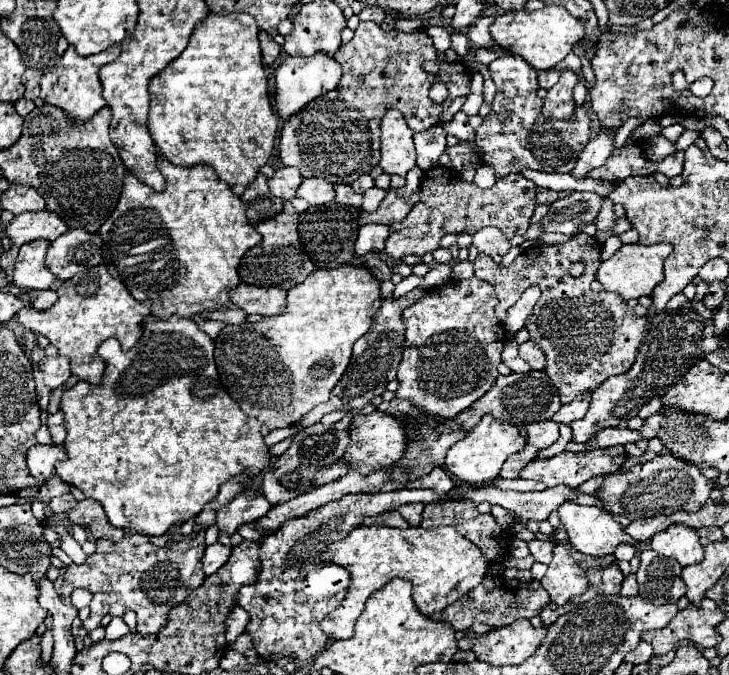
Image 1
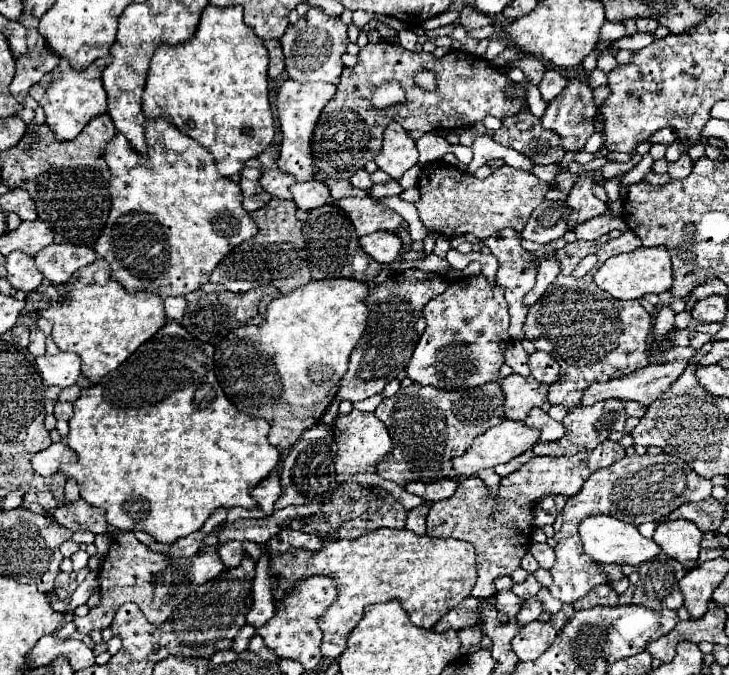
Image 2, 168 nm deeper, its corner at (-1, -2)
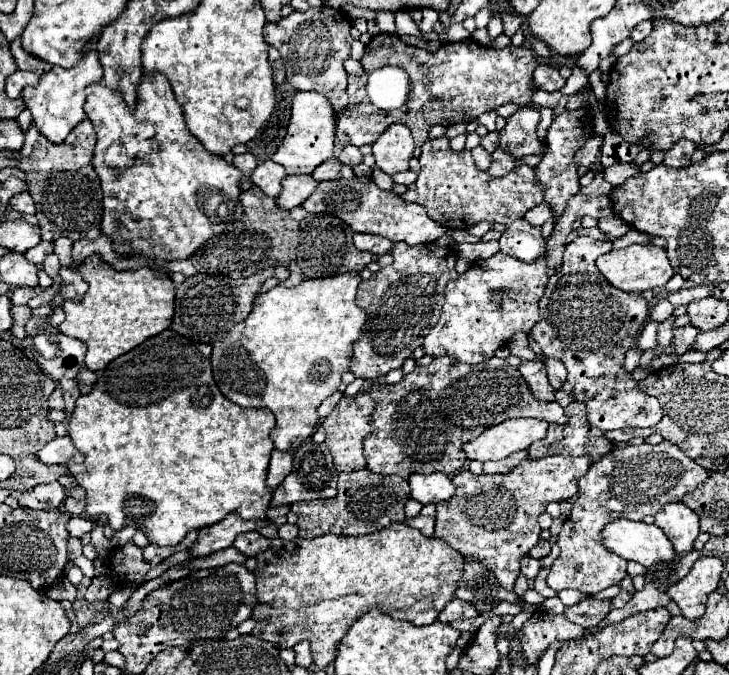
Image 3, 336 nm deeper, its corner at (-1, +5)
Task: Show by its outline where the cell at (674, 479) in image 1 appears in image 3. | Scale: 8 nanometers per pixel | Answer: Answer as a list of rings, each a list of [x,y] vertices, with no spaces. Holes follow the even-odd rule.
[[[667,440],[657,446],[643,442],[641,446],[613,448],[601,462],[593,462],[589,472],[579,480],[577,500],[557,538],[561,554],[549,570],[547,584],[555,592],[573,588],[589,596],[619,584],[625,576],[627,560],[603,550],[599,538],[601,528],[613,518],[643,520],[647,514],[657,514],[665,504],[681,502],[687,492],[695,490],[707,478],[709,470],[701,468]]]

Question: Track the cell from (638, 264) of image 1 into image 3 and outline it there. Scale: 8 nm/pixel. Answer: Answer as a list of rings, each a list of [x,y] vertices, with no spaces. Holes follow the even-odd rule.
[[[631,244],[623,250],[611,250],[609,254],[597,258],[597,268],[615,288],[621,288],[623,292],[643,292],[663,288],[667,280],[675,274],[665,250],[653,244]]]

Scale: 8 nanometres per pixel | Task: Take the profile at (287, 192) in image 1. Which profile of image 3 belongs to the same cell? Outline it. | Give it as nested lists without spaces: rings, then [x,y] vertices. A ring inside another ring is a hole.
[[[267,160],[267,162],[261,162],[261,164],[255,168],[251,180],[253,180],[267,196],[273,196],[273,198],[275,198],[277,194],[281,194],[281,182],[283,182],[285,176],[287,176],[287,174],[285,174],[285,168],[283,168],[281,164],[275,164],[275,162]]]

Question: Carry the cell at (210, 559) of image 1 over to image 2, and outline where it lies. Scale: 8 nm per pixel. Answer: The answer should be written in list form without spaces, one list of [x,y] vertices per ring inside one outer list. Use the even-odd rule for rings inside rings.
[[[229,541],[227,545],[217,547],[217,549],[219,549],[219,557],[225,559],[227,567],[239,567],[243,555],[247,555],[247,551],[243,549],[241,541]]]

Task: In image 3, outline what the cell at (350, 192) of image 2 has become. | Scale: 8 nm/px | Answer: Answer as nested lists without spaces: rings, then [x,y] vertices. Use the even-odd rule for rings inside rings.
[[[329,158],[327,162],[323,162],[321,166],[315,168],[315,180],[323,182],[323,180],[349,180],[355,178],[353,170],[349,166],[345,166],[343,162],[339,162],[337,158]]]

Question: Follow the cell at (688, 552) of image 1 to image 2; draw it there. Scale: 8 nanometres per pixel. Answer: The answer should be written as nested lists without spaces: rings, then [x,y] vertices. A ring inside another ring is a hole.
[[[675,519],[675,521],[663,521],[657,525],[655,543],[673,559],[677,559],[687,569],[693,569],[699,557],[699,543],[703,539],[703,533],[697,529],[695,523],[687,519]]]

